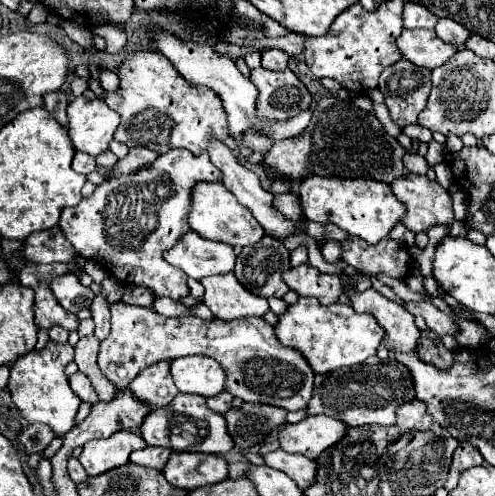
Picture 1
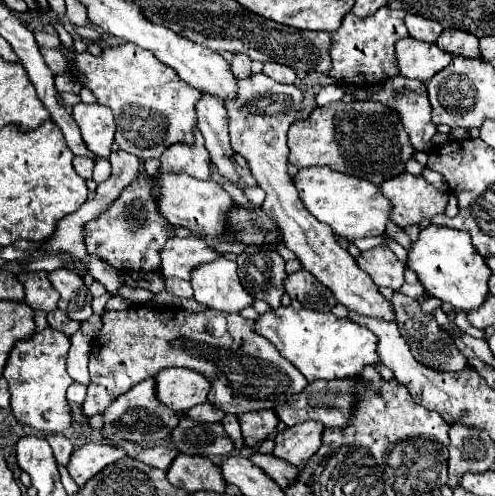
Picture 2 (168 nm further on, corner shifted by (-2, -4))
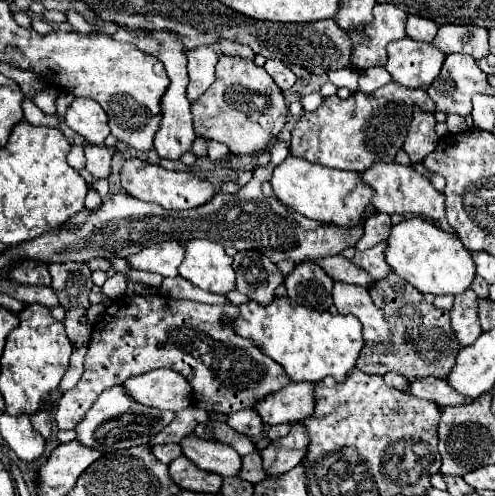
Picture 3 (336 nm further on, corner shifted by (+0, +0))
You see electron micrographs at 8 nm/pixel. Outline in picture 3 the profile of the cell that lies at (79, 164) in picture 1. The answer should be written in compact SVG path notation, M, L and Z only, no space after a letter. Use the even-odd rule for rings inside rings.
M72 146L70 154L68 154L68 164L74 170L82 170L84 168L84 148L82 146Z

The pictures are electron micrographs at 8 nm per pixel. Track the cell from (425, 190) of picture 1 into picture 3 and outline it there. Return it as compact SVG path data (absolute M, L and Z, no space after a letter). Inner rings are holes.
M376 162L370 168L362 170L360 176L374 190L372 206L376 208L376 212L384 212L384 214L416 214L416 216L436 218L442 230L457 234L445 217L444 194L438 192L430 184L430 180L426 180L422 174L418 174L412 166L402 166L398 162L392 162L392 164Z

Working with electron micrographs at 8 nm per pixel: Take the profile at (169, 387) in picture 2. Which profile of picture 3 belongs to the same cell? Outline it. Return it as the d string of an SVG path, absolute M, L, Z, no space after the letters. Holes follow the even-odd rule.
M168 368L150 370L148 374L128 378L128 382L124 382L122 386L130 394L130 398L150 408L180 412L192 404L190 384Z

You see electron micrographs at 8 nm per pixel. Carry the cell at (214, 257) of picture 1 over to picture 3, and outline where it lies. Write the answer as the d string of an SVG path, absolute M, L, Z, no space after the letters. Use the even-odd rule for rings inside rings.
M166 240L130 256L128 264L138 272L158 272L162 276L176 276L182 260L184 248L174 240Z

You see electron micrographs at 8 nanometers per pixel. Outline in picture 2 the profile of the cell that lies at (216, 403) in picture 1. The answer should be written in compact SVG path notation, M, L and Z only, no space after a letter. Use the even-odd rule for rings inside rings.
M204 402L204 404L196 406L196 408L192 408L188 412L188 416L198 420L198 422L220 422L224 418L224 414L214 404L210 404L210 402Z

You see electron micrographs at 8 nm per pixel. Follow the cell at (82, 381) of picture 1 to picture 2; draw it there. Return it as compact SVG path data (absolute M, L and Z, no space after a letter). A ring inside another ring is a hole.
M80 330L70 336L72 348L68 352L68 374L74 378L74 382L80 382L84 386L90 384L88 376L88 356L92 350L92 338L84 336Z

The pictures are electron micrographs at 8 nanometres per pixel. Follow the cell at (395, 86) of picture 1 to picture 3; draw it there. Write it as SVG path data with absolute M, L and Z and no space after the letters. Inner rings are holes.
M422 110L414 112L410 134L406 136L406 142L404 142L404 150L410 156L412 164L422 162L424 156L436 148L438 136L434 132L434 126L436 126L434 114L424 114Z

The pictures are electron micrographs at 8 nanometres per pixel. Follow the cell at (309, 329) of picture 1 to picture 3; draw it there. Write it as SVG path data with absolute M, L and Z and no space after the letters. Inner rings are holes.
M288 296L274 298L268 306L248 302L240 306L240 314L234 320L226 320L234 332L254 342L266 356L278 362L292 382L320 382L326 376L344 382L346 374L354 368L360 350L364 346L362 328L356 316L332 316L330 312L318 312L294 304Z

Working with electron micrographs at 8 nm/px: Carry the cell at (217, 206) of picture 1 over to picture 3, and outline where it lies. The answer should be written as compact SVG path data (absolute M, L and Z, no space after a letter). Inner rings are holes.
M138 158L132 160L124 160L122 164L122 172L120 172L120 180L122 180L122 188L144 202L156 202L160 206L164 206L166 210L188 210L188 208L196 208L208 202L208 198L214 196L214 186L208 180L198 178L192 172L180 172L180 170L166 170L160 164L150 164Z

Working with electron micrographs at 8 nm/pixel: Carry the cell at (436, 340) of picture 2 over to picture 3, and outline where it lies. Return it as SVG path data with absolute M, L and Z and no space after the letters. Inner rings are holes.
M392 272L370 286L370 296L374 304L384 312L386 322L390 322L388 326L392 330L392 338L388 342L366 342L360 358L356 360L356 368L366 374L380 376L386 372L398 372L406 376L408 382L420 380L424 376L446 378L460 350L456 334L450 326L450 312L426 302L416 288L408 286L408 282Z

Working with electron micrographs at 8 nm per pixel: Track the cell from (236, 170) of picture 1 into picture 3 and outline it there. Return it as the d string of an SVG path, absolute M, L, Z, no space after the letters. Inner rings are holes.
M200 46L196 50L186 50L188 56L188 100L198 100L214 80L214 66L218 62L218 54L212 46Z

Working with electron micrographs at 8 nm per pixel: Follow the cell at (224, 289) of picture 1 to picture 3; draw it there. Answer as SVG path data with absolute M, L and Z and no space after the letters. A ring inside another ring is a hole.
M192 238L184 244L184 262L180 264L180 276L214 294L226 294L234 290L236 278L232 270L232 258L216 242L204 238Z

